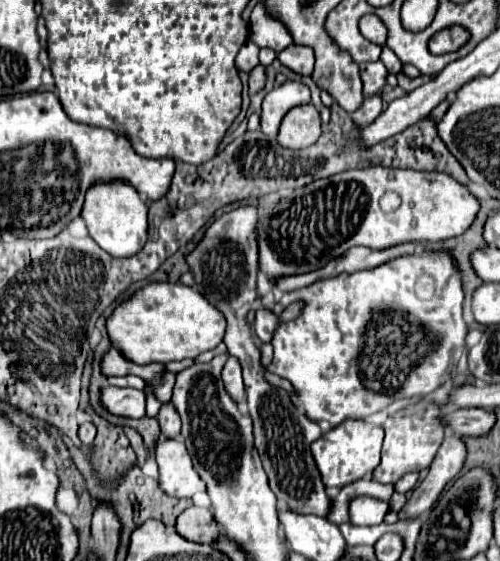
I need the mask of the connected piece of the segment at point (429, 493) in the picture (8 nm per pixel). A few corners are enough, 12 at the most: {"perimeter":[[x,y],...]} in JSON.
{"perimeter":[[454,433],[440,445],[426,479],[400,519],[428,513],[460,475],[468,449]]}

